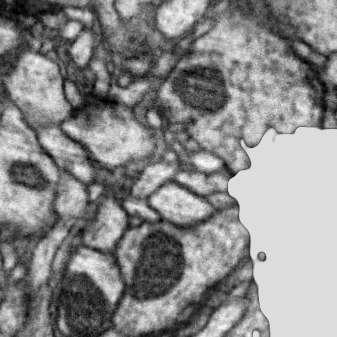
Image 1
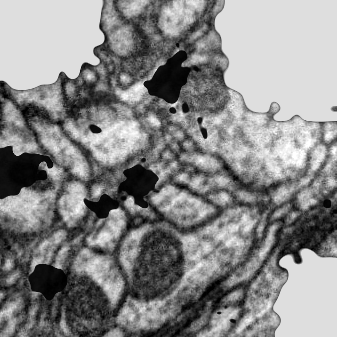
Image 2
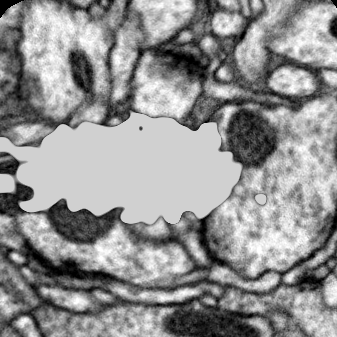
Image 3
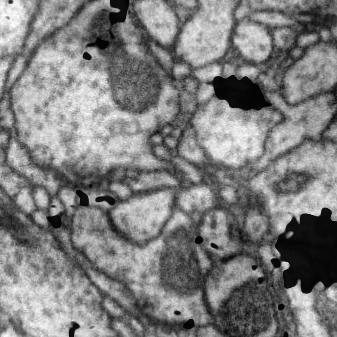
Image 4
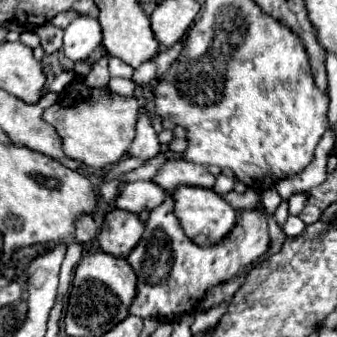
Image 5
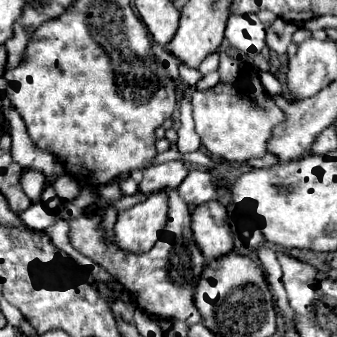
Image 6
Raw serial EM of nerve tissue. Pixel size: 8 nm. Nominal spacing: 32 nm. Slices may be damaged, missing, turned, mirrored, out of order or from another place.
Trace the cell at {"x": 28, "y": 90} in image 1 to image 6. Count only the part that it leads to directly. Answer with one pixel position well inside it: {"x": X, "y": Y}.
{"x": 316, "y": 62}

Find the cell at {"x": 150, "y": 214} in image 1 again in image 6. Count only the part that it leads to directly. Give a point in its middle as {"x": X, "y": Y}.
{"x": 196, "y": 188}

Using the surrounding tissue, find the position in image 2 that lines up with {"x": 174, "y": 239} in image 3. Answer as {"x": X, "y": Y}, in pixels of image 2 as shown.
{"x": 226, "y": 207}

